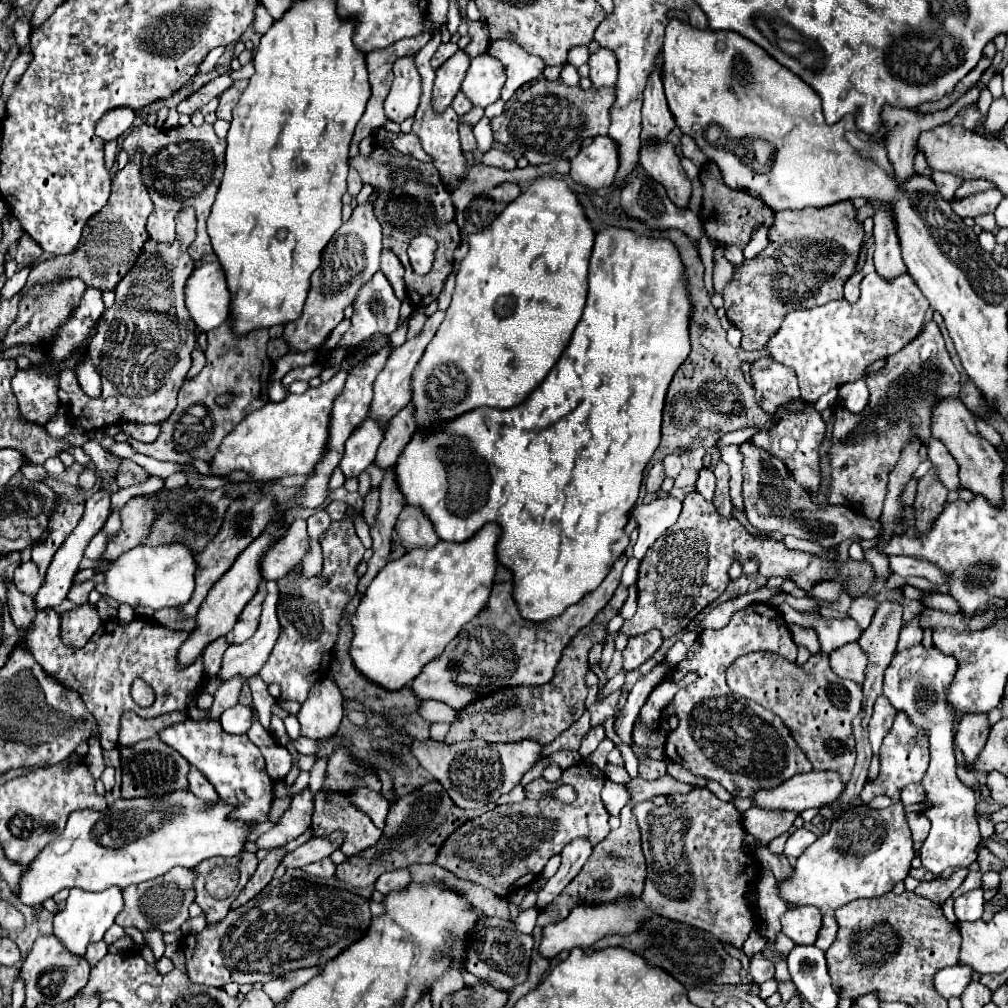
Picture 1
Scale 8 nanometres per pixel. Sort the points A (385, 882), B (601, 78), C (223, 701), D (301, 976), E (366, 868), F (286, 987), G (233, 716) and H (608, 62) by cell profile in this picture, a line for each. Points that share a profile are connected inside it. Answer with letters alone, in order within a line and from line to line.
A
B H
C
D F
E
G

